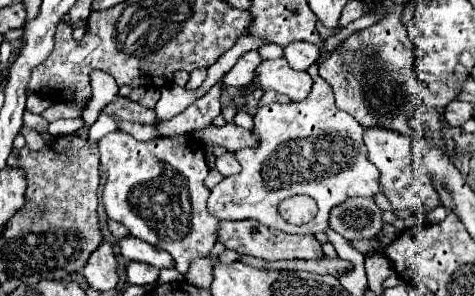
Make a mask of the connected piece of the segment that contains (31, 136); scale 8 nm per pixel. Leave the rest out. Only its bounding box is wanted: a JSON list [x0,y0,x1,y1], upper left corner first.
[20,126,44,150]

